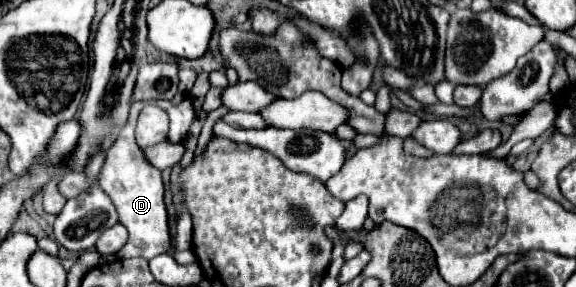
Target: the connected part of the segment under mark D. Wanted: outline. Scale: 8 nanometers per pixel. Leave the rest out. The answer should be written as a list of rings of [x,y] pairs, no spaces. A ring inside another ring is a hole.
[[[137,101],[131,105],[129,119],[125,127],[119,131],[117,141],[107,149],[107,159],[105,165],[99,173],[97,185],[111,197],[115,203],[119,223],[129,231],[129,239],[123,245],[121,251],[117,251],[117,257],[127,259],[127,257],[143,257],[143,259],[153,259],[155,255],[161,255],[169,249],[169,225],[167,225],[167,211],[163,203],[163,181],[161,181],[161,171],[151,167],[145,157],[141,147],[137,147],[135,141],[135,123],[139,111],[147,103]]]

